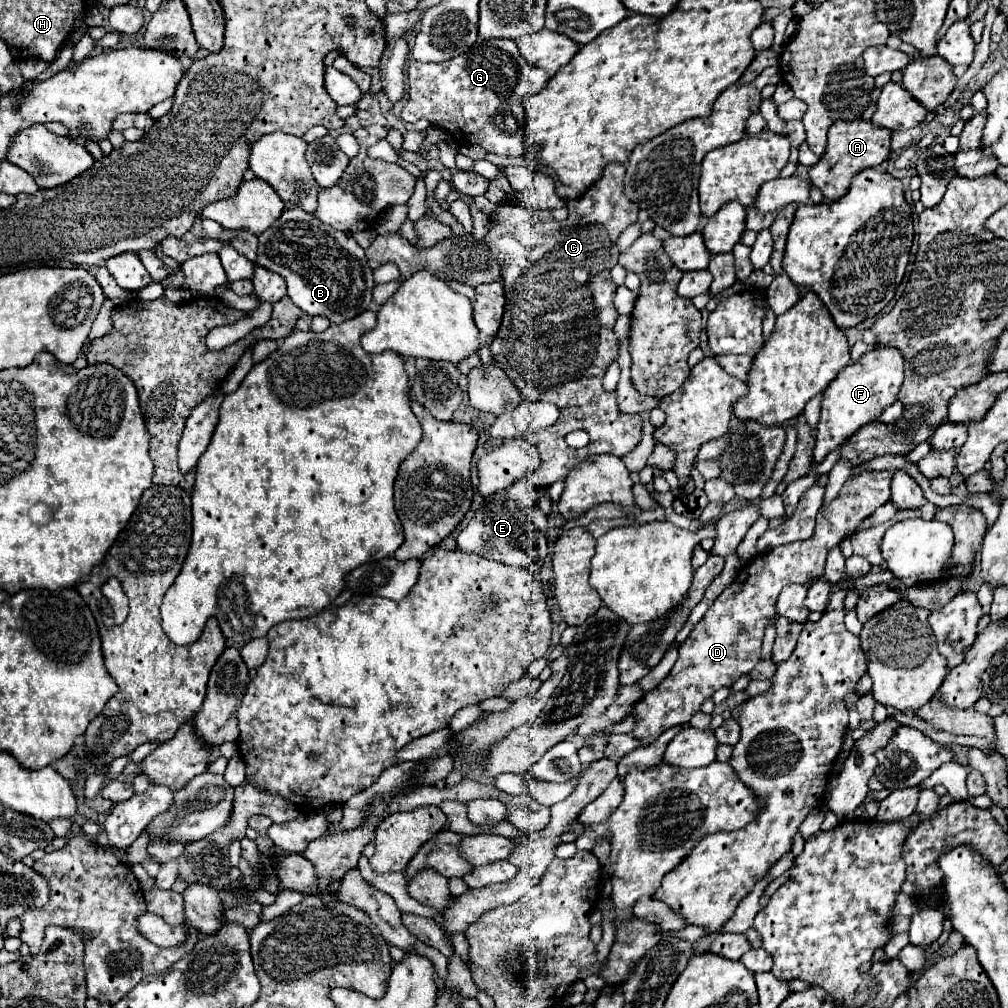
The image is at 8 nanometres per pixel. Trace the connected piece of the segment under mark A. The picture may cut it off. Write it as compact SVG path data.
M863 119L837 121L829 129L829 141L827 141L825 155L809 171L811 185L821 189L827 201L837 201L849 191L851 179L859 171L881 165L885 159L889 159L889 155L891 155L891 131L889 129L873 127L871 121L863 121Z

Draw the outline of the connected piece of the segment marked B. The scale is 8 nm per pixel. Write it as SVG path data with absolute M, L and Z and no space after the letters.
M299 207L285 209L283 215L273 223L273 227L269 227L263 235L259 235L257 265L285 279L287 295L301 311L309 315L323 315L331 323L343 323L343 321L353 319L355 315L367 311L373 301L371 293L373 293L375 281L373 281L373 271L369 271L365 251L355 243L351 235L317 221L317 217L301 211Z

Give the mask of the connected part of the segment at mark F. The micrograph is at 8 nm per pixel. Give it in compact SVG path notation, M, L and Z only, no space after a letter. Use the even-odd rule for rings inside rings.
M879 347L865 353L859 361L847 365L839 377L825 389L821 419L817 425L817 445L813 453L815 467L839 445L843 445L857 429L875 421L889 405L897 401L903 385L903 357L893 347Z

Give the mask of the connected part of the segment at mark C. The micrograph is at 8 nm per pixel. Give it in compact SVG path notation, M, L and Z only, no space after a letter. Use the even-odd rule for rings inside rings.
M607 165L603 170L603 177L583 197L565 201L569 207L569 217L565 221L555 221L551 211L529 211L521 205L501 203L497 213L491 217L493 227L485 237L485 245L501 265L501 279L507 299L503 323L489 345L491 357L521 391L521 399L551 401L561 409L561 415L553 427L541 429L531 436L529 433L523 435L541 453L541 467L531 475L535 489L545 489L555 481L565 479L577 463L585 461L591 455L607 453L623 457L641 441L641 415L621 413L617 405L617 393L607 393L603 389L603 375L607 367L617 359L617 339L613 333L615 321L619 317L613 305L617 285L613 283L609 273L611 267L617 265L619 257L617 239L625 231L625 227L637 221L639 211L637 205L633 205L633 201L629 201L623 193L623 177L623 165ZM577 429L589 433L591 441L587 447L573 449L565 443L565 437Z

